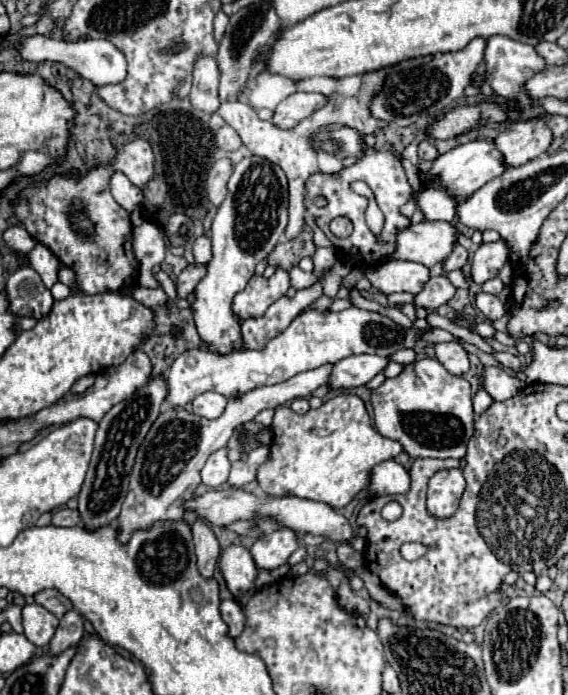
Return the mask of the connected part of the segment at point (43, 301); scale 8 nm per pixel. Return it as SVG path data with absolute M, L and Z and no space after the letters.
M30 266L18 268L6 280L6 298L8 298L8 312L16 318L32 316L40 320L50 312L54 298L48 288L44 288L38 272Z

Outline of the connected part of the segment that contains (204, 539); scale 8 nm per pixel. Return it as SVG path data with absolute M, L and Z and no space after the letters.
M198 520L192 526L192 536L194 536L194 550L196 550L196 558L198 558L198 572L204 578L212 578L214 568L216 568L216 560L220 554L220 546L216 536L212 534L210 526L202 520Z

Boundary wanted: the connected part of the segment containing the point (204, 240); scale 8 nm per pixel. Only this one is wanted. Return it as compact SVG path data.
M202 236L196 238L194 242L194 258L198 264L208 264L212 260L212 248L210 248L210 238Z

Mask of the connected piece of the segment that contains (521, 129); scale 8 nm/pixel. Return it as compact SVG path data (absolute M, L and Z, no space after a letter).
M550 114L546 118L534 118L534 120L514 120L514 126L504 130L496 140L494 140L494 146L498 148L498 152L502 152L502 162L506 164L506 168L516 168L516 166L522 166L522 164L528 164L530 160L536 160L540 158L550 142L552 142L552 134L546 126L546 120L550 118Z

